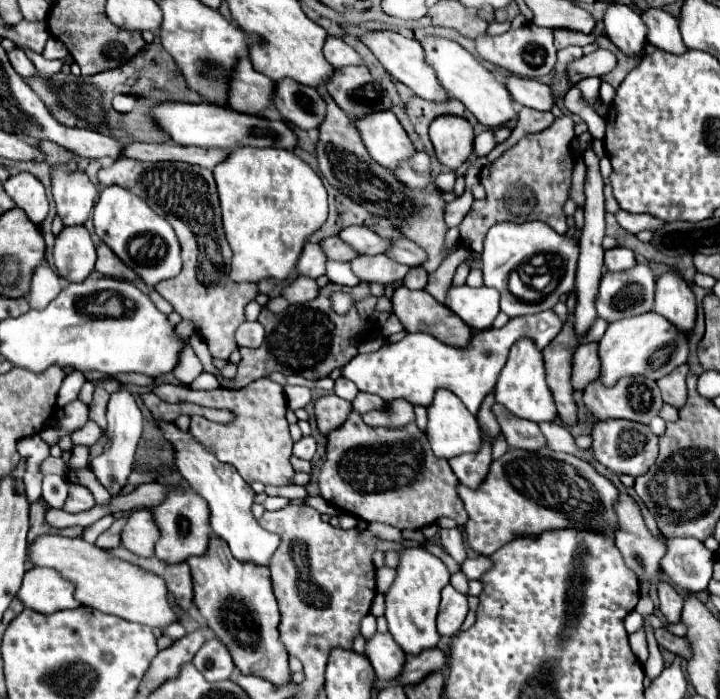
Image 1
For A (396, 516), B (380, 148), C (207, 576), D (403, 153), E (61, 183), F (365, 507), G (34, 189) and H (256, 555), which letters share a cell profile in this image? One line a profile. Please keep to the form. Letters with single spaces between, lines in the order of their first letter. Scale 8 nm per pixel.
A F
B D
C
E
G
H

